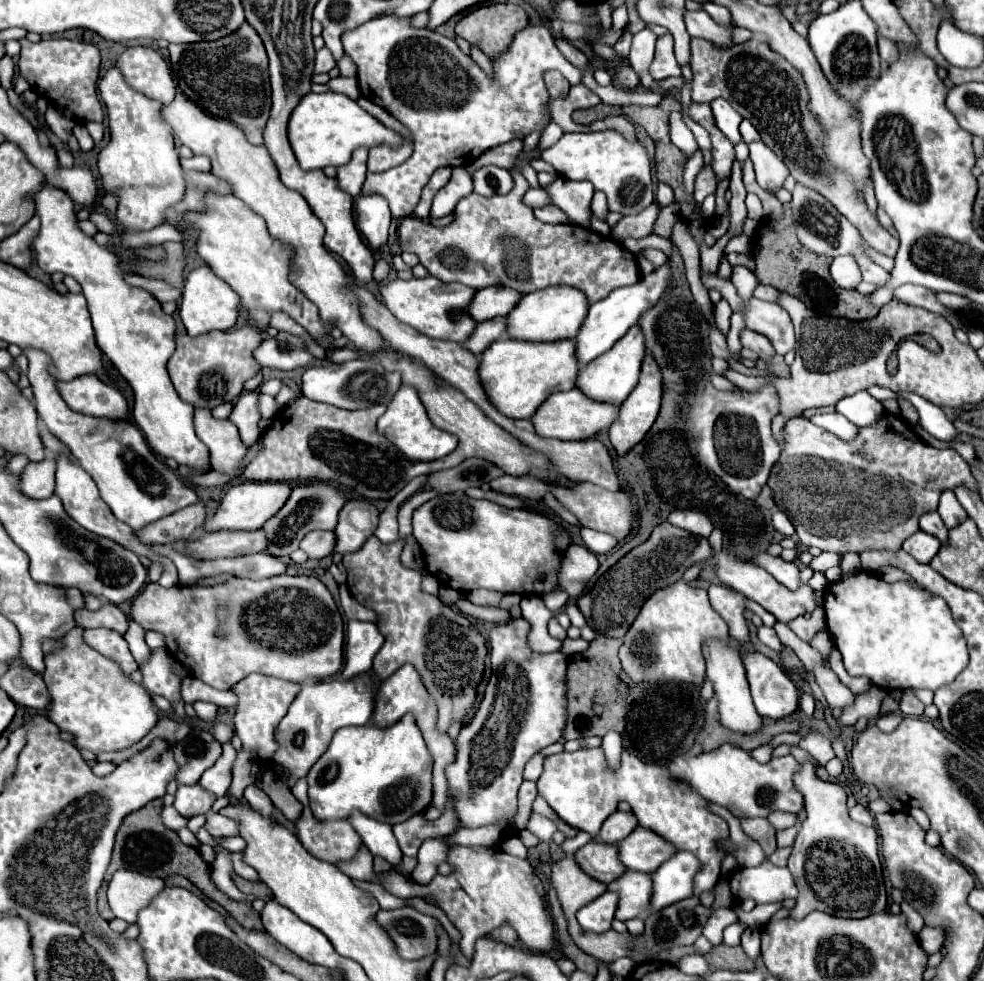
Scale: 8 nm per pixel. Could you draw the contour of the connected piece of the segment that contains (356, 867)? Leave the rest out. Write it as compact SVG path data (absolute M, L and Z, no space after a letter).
M362 844L362 850L358 850L358 858L354 858L354 862L340 862L338 868L346 876L356 880L371 882L377 877L372 868L372 854L364 844Z

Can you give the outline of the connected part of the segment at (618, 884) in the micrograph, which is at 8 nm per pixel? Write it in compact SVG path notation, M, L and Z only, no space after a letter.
M624 872L618 880L608 884L608 890L614 890L620 894L620 904L616 910L618 920L630 920L630 918L646 918L650 914L650 882L652 874L642 872Z

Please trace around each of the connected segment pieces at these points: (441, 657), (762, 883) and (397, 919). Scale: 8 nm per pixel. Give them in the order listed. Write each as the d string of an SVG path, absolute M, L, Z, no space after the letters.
M428 488L416 492L402 504L398 511L400 542L384 544L376 536L370 536L360 550L344 554L342 564L348 572L348 588L352 596L380 614L378 626L382 628L386 642L374 656L372 674L384 680L406 662L416 666L424 686L438 704L438 730L448 730L452 720L464 718L472 708L476 686L484 672L486 644L482 634L462 614L454 612L438 596L422 592L422 574L418 570L406 568L400 562L405 538L412 533L414 510L438 495L436 490Z
M764 860L756 868L736 870L728 882L736 900L752 898L756 904L782 902L798 896L790 870L774 866L770 860Z
M414 908L380 910L378 922L386 928L398 946L398 954L406 960L420 960L438 950L440 922Z

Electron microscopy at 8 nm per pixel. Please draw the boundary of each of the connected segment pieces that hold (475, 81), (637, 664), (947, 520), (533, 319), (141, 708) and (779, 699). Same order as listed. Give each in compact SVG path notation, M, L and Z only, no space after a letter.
M398 16L372 18L370 22L362 24L358 30L346 32L342 36L342 44L344 44L344 52L350 54L350 58L358 66L362 96L386 108L404 126L408 126L414 136L416 154L392 170L386 170L380 174L370 172L362 188L364 194L382 194L390 202L390 210L394 218L404 218L414 212L420 200L420 192L428 184L436 168L462 166L462 164L470 166L488 148L506 144L514 138L526 138L532 132L544 130L548 126L548 118L544 112L548 102L548 90L544 84L546 70L564 72L571 86L580 84L584 76L584 70L572 66L556 48L548 26L530 24L524 30L520 30L514 36L510 48L492 60L492 66L494 66L492 76L488 76L468 54L464 54L452 38L446 38L434 30L414 28L410 16L408 18L398 18Z
M680 580L656 590L642 606L620 648L620 662L628 678L634 682L680 680L700 686L704 682L702 642L708 638L732 640L726 622L710 606L706 590L692 588Z
M944 490L940 494L940 504L938 504L938 514L942 516L944 524L948 528L958 526L964 518L966 518L966 510L962 510L962 504L958 502L958 498L954 496L954 492Z
M548 286L544 290L526 294L522 302L508 314L508 338L552 342L574 338L588 314L588 298L574 286Z
M82 628L70 630L62 642L66 644L62 650L46 656L46 672L44 682L48 686L48 692L52 696L52 702L46 710L48 718L62 730L76 736L76 746L92 750L94 754L110 752L110 750L122 750L138 742L142 736L150 732L150 728L158 722L158 712L152 704L150 694L144 686L134 684L128 674L124 674L116 662L102 656L94 648L90 648L82 638Z
M748 652L744 654L744 668L760 716L778 720L798 710L796 686L776 662L760 652Z

